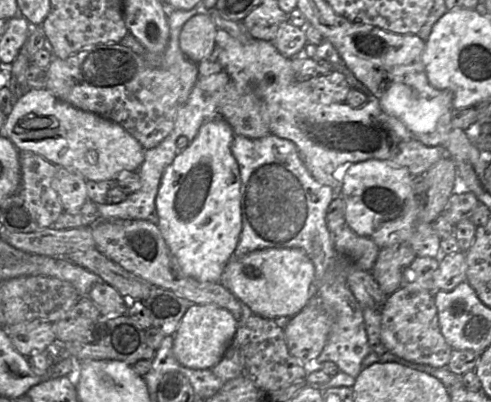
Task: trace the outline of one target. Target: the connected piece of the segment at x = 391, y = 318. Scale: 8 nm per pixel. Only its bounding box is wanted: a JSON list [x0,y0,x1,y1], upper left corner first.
[381,287,453,367]

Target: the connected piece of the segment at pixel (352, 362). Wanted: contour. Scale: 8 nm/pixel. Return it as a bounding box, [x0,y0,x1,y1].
[231,134,371,378]

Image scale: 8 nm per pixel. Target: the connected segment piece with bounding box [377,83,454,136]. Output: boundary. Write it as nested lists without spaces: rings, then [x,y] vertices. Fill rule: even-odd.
[[[401,83],[389,85],[377,98],[382,111],[399,119],[415,136],[436,128],[441,108],[448,109],[449,113],[454,109],[449,91],[440,90],[435,98],[423,99]]]

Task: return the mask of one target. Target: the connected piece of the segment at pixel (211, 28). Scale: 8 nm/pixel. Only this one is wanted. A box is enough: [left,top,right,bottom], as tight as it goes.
[179,12,217,64]

